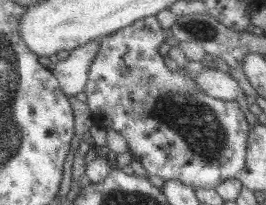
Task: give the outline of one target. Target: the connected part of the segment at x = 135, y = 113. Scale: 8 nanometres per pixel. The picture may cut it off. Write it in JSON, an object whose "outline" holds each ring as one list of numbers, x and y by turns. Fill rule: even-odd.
{"outline":[[147,16,131,25,103,36,97,54,89,64,84,87,92,124,101,130,111,128,127,142,131,156,145,170,145,178,157,175,163,181,177,180,197,189,216,189,223,180,236,178,244,167,249,123,235,100,221,101,203,93,183,68,172,71,157,51,163,42,163,29,155,16]]}

